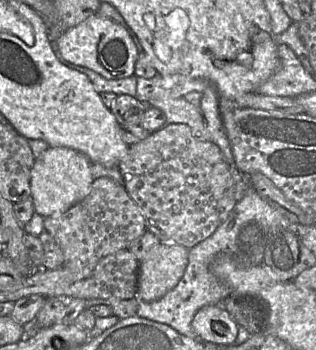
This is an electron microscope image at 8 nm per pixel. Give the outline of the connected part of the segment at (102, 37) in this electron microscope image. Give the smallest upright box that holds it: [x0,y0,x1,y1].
[57,16,139,79]

